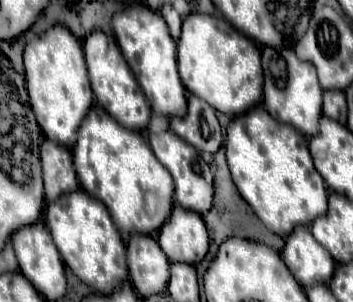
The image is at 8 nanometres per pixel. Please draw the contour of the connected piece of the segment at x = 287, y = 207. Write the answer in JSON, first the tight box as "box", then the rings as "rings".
{"box":[226,108,326,236],"rings":[[[252,108],[230,122],[226,158],[240,196],[252,206],[254,214],[264,222],[270,232],[278,236],[288,236],[296,226],[308,226],[314,218],[326,214],[326,184],[312,164],[306,136],[290,124],[276,122],[264,108]]]}

